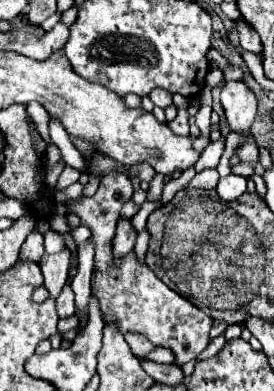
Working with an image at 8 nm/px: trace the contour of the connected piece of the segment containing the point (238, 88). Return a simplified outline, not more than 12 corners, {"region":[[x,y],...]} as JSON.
{"region":[[226,81],[220,101],[230,128],[250,134],[256,96]]}

